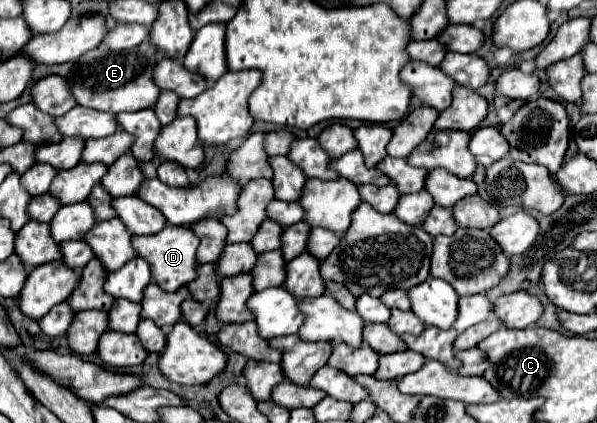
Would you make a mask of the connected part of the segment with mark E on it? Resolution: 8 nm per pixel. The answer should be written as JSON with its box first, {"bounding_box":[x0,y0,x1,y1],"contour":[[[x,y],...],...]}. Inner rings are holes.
{"bounding_box":[66,42,160,114],"contour":[[[144,42],[136,48],[128,50],[106,50],[106,46],[98,46],[82,56],[66,76],[70,92],[76,100],[76,104],[120,114],[120,112],[138,112],[142,108],[152,108],[160,90],[152,82],[152,68],[158,62],[156,48],[150,42]]]}

